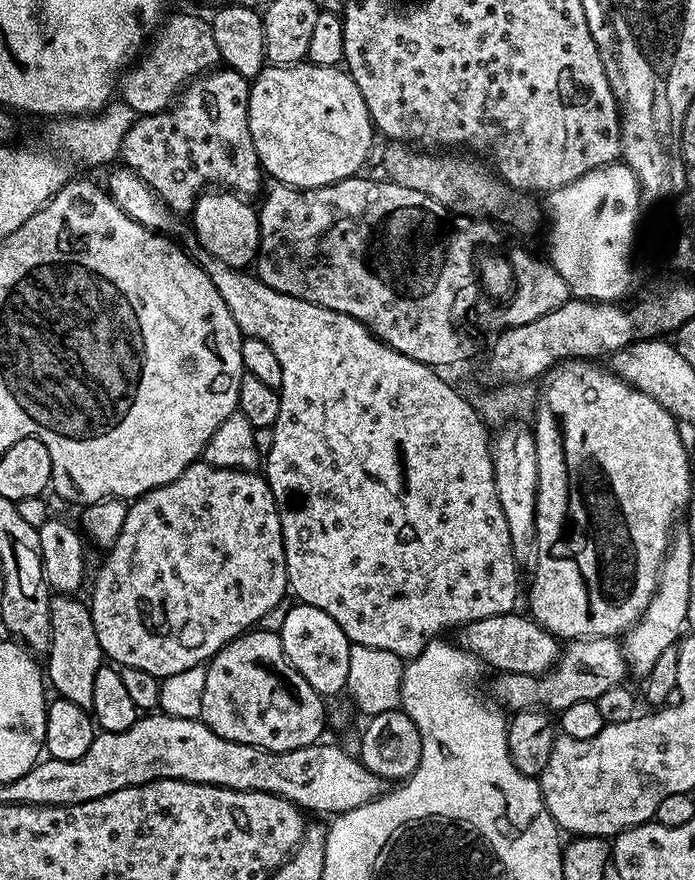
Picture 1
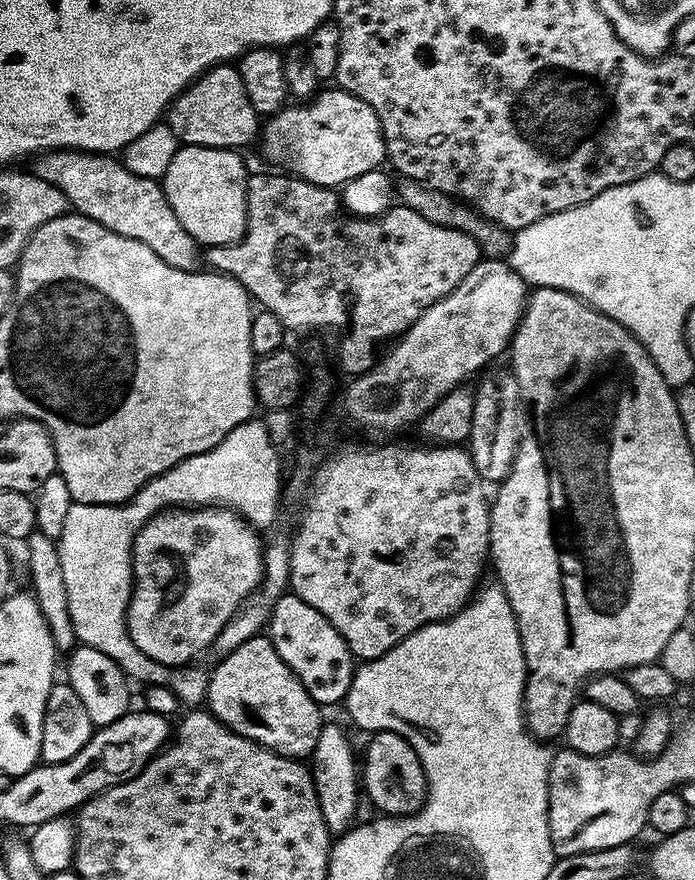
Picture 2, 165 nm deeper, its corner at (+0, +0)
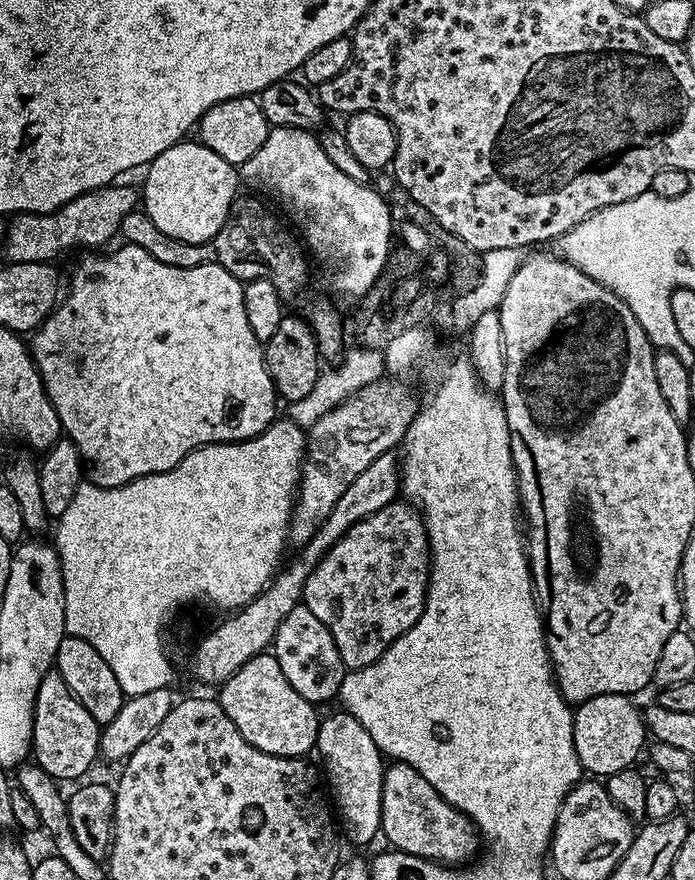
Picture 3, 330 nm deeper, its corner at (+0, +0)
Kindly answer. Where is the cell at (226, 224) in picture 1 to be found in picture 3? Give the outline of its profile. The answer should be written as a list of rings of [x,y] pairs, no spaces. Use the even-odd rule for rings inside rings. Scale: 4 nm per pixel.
[[[181,142],[162,150],[158,158],[147,165],[144,176],[144,204],[142,211],[170,238],[201,244],[212,240],[228,217],[233,200],[238,195],[238,172],[214,150],[199,142]]]

